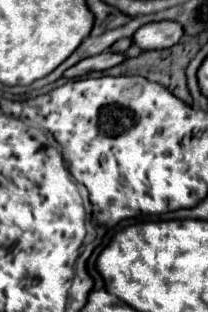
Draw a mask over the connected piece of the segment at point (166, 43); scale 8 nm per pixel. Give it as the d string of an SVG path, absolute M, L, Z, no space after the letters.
M160 20L160 22L144 24L134 34L132 40L140 50L158 50L178 44L182 36L184 36L184 28L180 28L180 24L176 24L174 20Z

